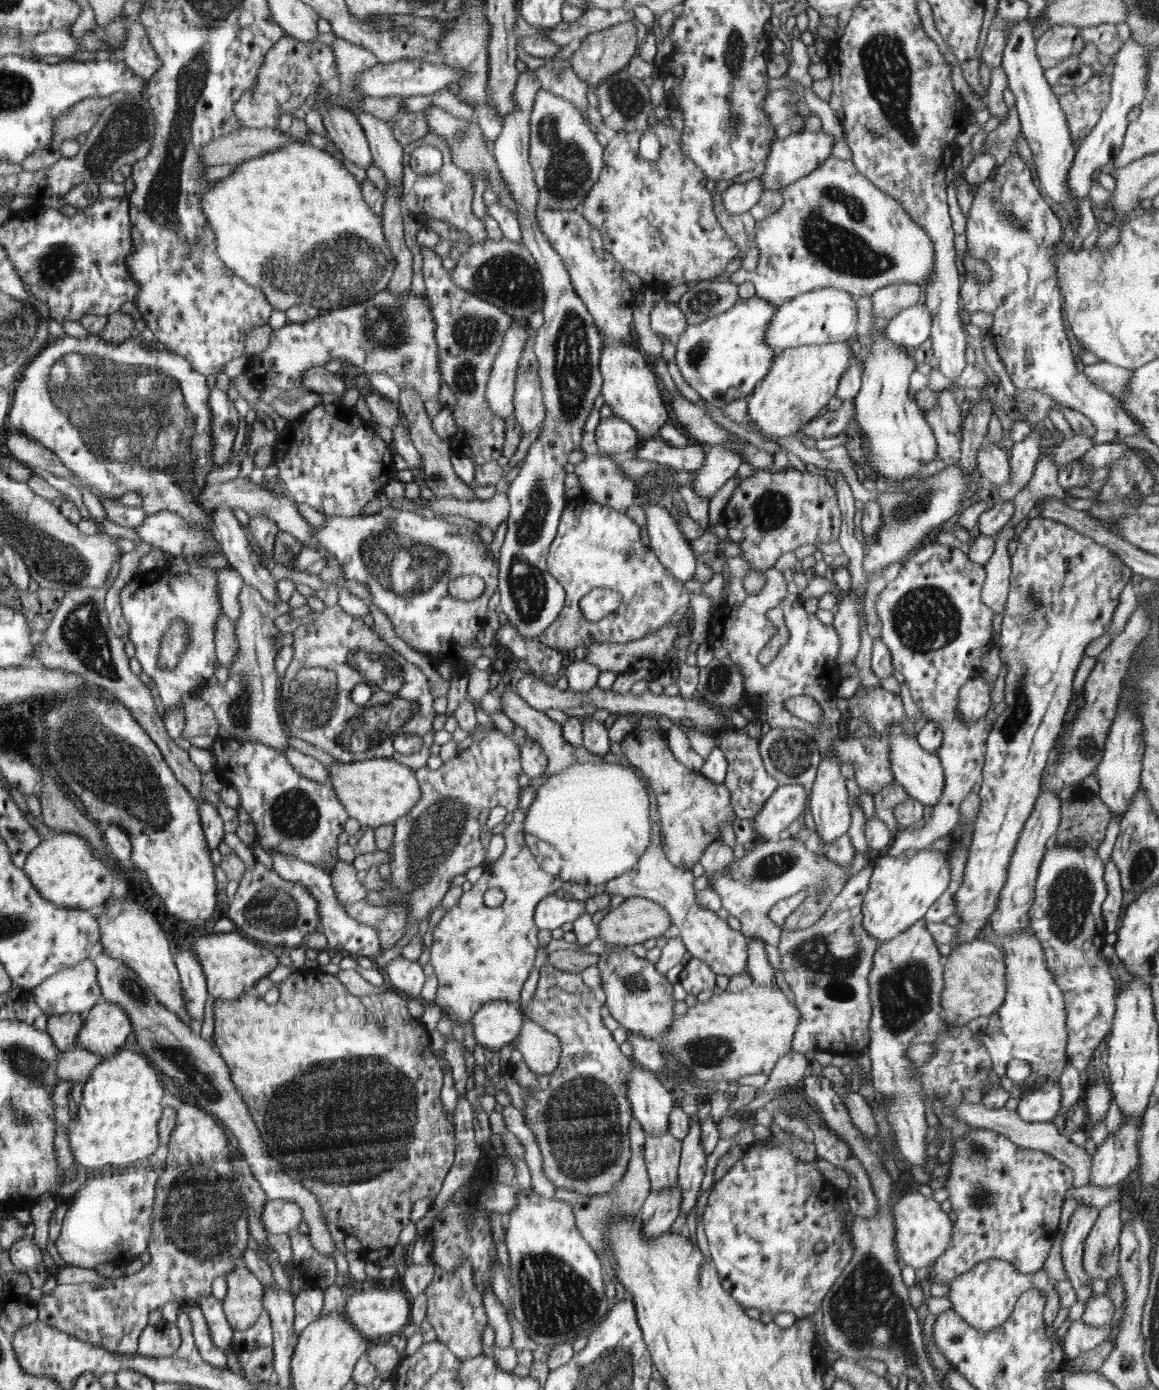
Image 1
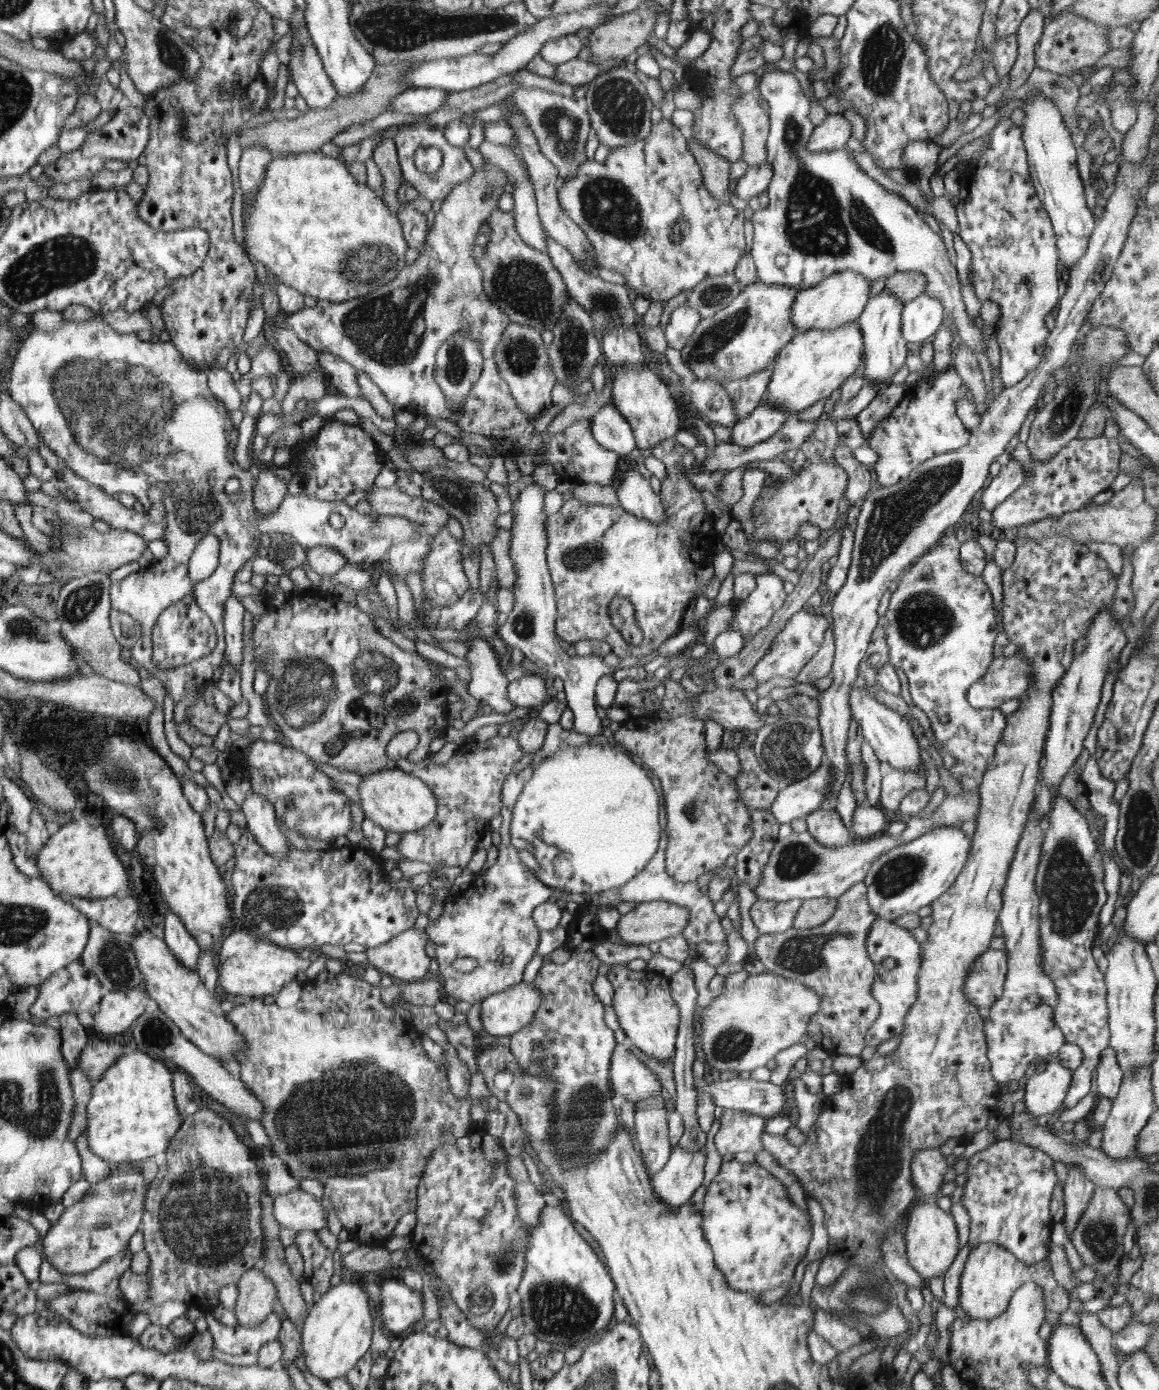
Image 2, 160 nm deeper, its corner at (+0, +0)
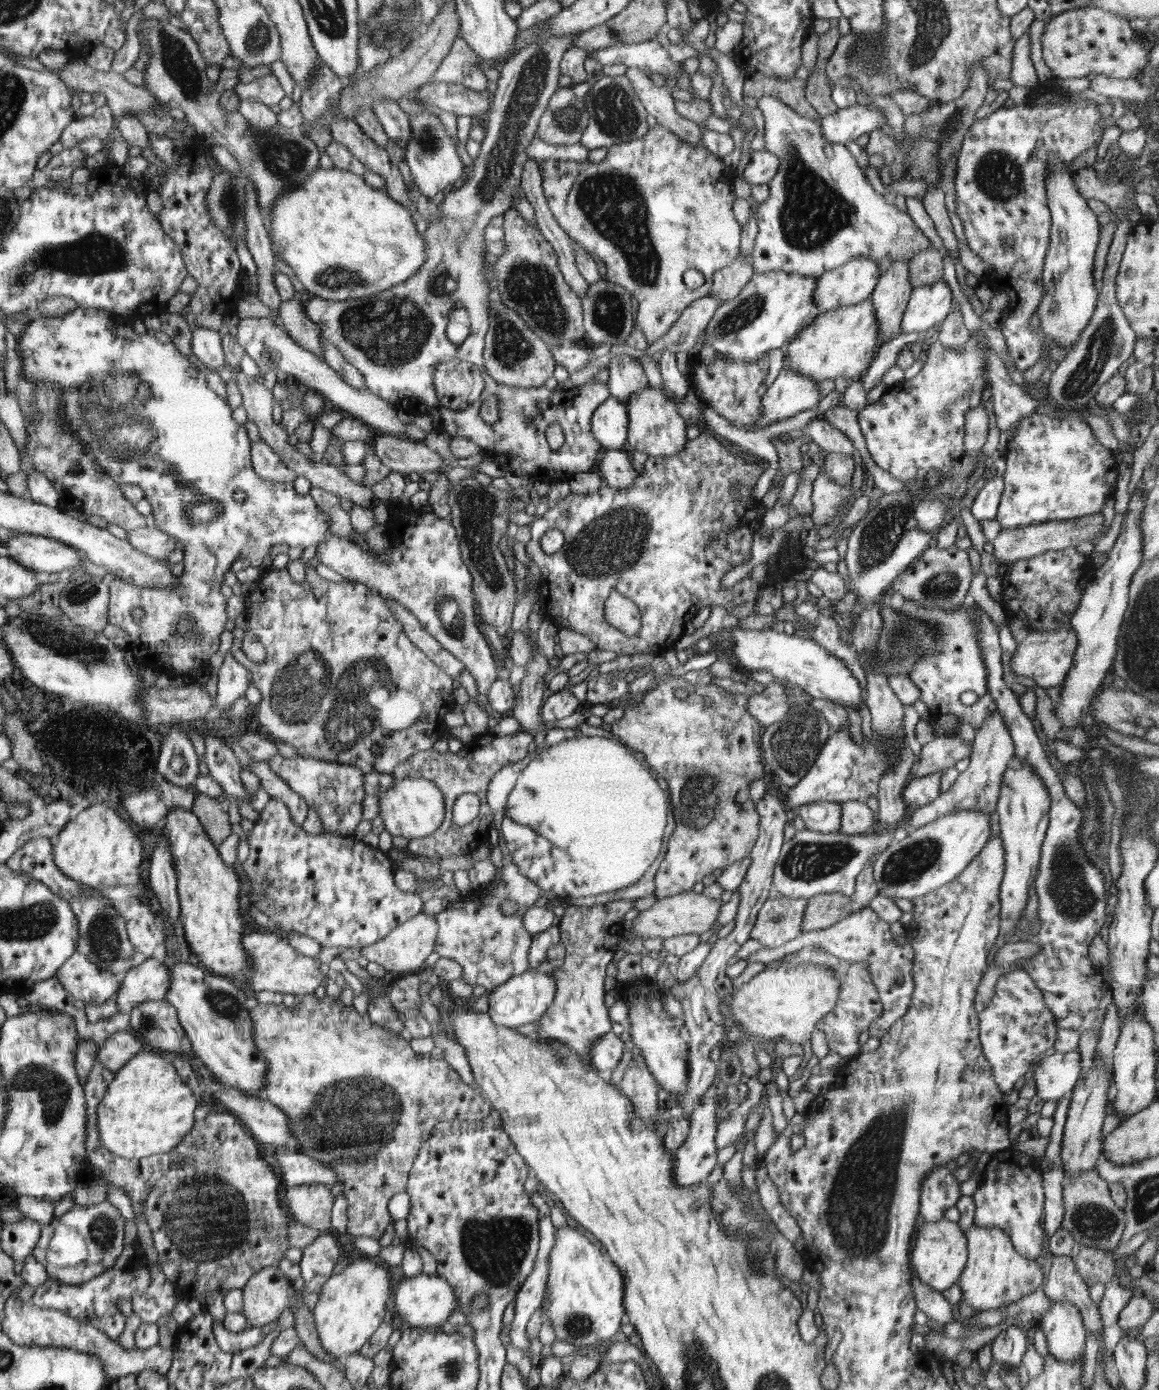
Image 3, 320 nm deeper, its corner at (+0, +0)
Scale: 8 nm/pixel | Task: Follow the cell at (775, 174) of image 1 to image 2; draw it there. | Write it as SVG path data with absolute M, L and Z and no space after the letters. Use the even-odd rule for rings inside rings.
M828 115L826 120L813 130L807 142L807 149L812 152L844 149L851 134L852 126L843 115Z

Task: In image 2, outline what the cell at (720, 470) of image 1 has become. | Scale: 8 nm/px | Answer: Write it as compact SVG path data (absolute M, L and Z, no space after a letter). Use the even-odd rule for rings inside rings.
M762 401L761 404L753 410L752 414L736 421L736 424L730 428L732 431L732 442L728 444L740 446L740 448L750 448L761 444L761 442L768 440L775 432L778 432L786 420L788 420L788 417L789 414L785 413L784 409L768 406L768 404L764 404L764 401Z

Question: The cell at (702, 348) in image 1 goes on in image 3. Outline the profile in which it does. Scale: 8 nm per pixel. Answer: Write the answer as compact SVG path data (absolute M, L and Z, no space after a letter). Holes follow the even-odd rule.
M768 271L765 273L753 273L753 277L750 279L750 282L747 282L745 284L745 287L738 293L738 296L735 296L731 301L726 301L724 302L724 304L721 305L721 309L719 309L718 311L716 311L716 313L714 313L714 317L712 317L712 320L710 320L710 323L708 323L708 327L706 328L706 332L705 332L705 342L702 346L701 350L697 350L695 348L692 348L692 350L690 350L690 352L688 352L688 364L689 365L693 365L694 362L696 362L696 364L698 364L698 358L700 358L700 352L703 350L703 348L705 347L712 347L715 352L716 355L718 356L722 356L722 358L730 358L730 360L732 360L732 362L748 362L748 364L754 364L754 362L756 362L756 360L758 360L758 358L760 356L764 356L766 355L766 352L771 352L772 350L778 350L778 349L785 349L790 343L792 343L792 341L794 341L794 339L796 339L796 337L798 337L798 334L803 331L804 329L806 329L806 327L808 327L810 324L812 324L812 322L817 318L817 316L821 313L821 310L819 308L816 308L817 304L814 302L814 297L813 297L813 292L814 289L816 288L816 283L817 283L817 278L811 277L811 276L804 276L798 273L787 273L784 271Z

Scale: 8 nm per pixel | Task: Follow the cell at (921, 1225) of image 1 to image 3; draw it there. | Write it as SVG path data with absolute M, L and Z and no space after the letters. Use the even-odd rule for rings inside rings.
M942 1218L936 1222L925 1222L914 1240L911 1262L912 1270L917 1273L920 1281L934 1291L942 1293L958 1284L967 1263L967 1238L957 1220Z

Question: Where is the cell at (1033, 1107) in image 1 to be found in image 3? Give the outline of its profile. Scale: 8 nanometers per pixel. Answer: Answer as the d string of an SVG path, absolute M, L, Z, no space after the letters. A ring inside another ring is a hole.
M1058 1052L1044 1057L1035 1066L1037 1095L1045 1102L1069 1096L1081 1077L1080 1053Z

